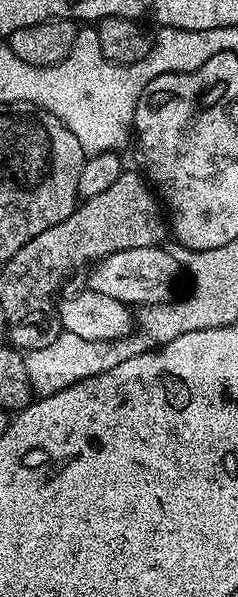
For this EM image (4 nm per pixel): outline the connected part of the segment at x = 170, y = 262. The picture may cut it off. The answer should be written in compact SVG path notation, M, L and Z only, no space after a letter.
M151 245L111 253L109 257L103 257L87 270L87 288L98 291L98 295L110 295L110 299L118 299L129 307L165 305L177 296L176 284L179 283L180 277L182 278L181 258L176 258L166 250L167 248L159 245Z

